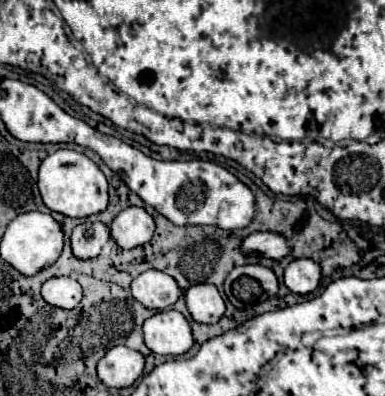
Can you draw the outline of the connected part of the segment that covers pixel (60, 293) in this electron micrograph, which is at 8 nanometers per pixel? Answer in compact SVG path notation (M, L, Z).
M56 276L44 282L42 286L42 298L62 310L72 310L82 300L82 288L80 284L70 276Z

